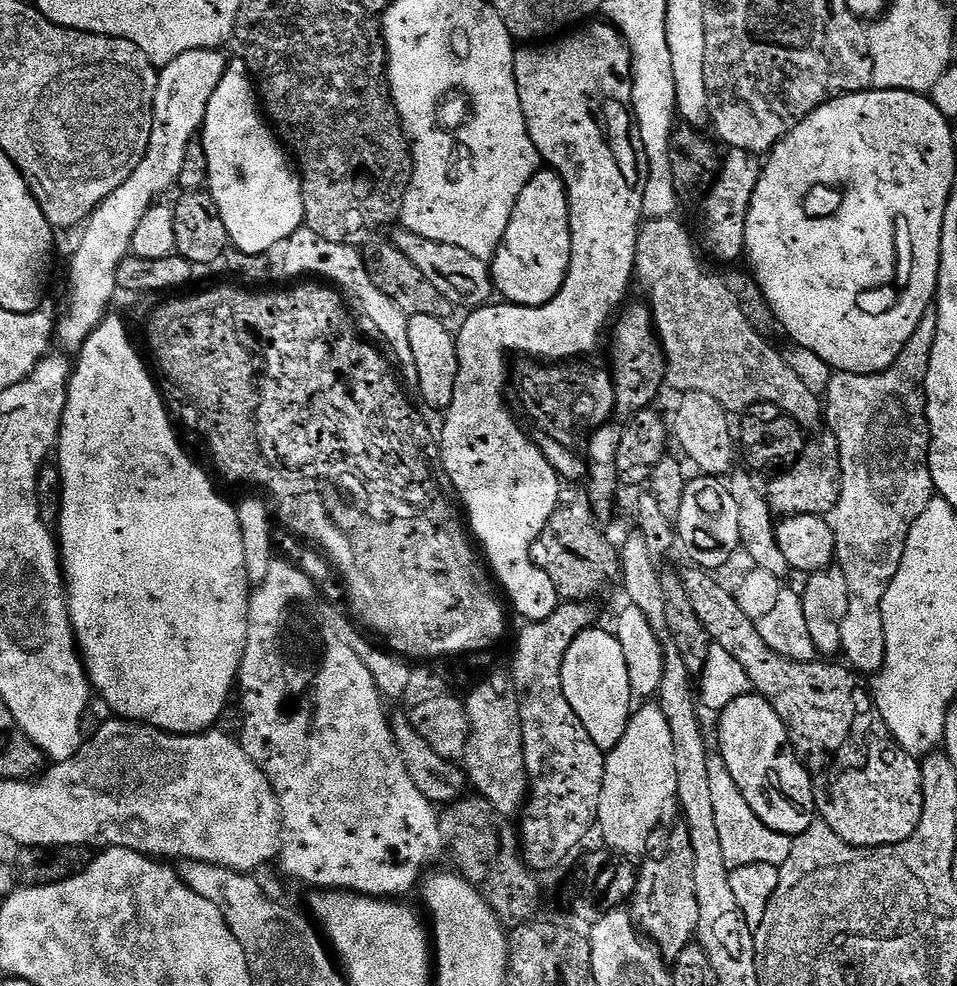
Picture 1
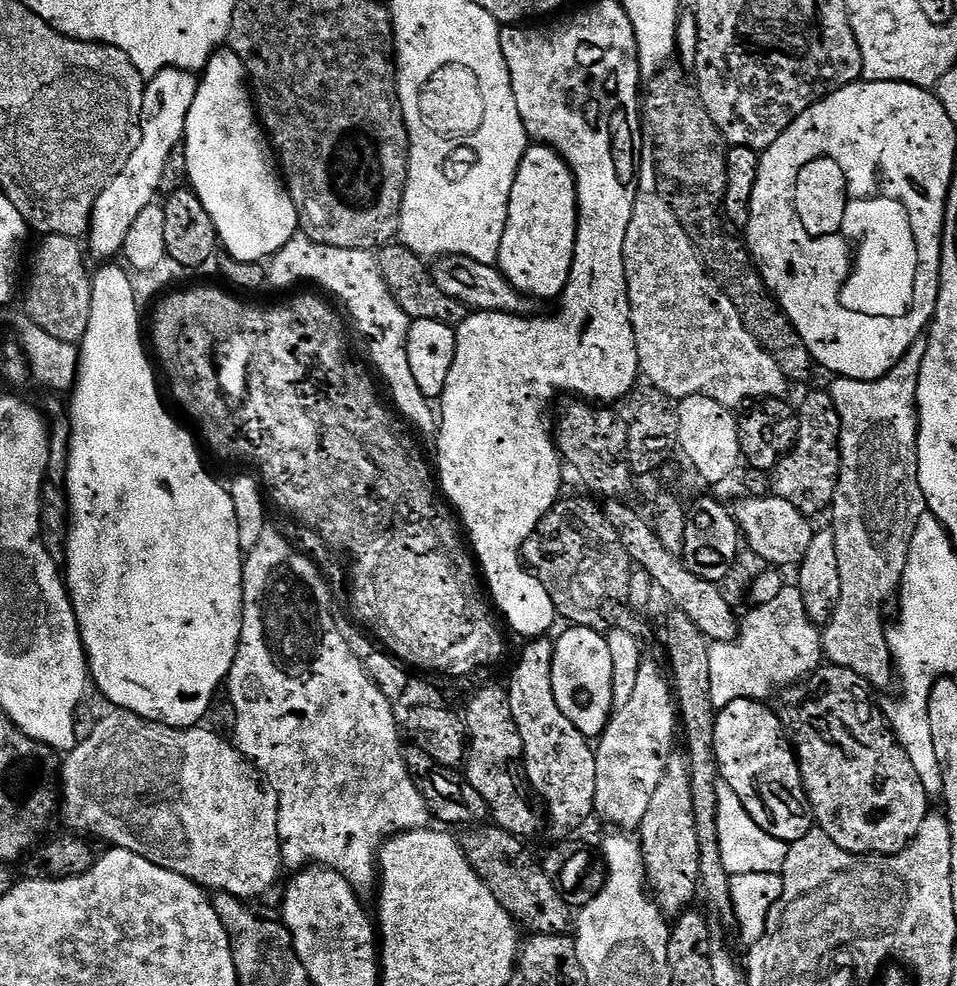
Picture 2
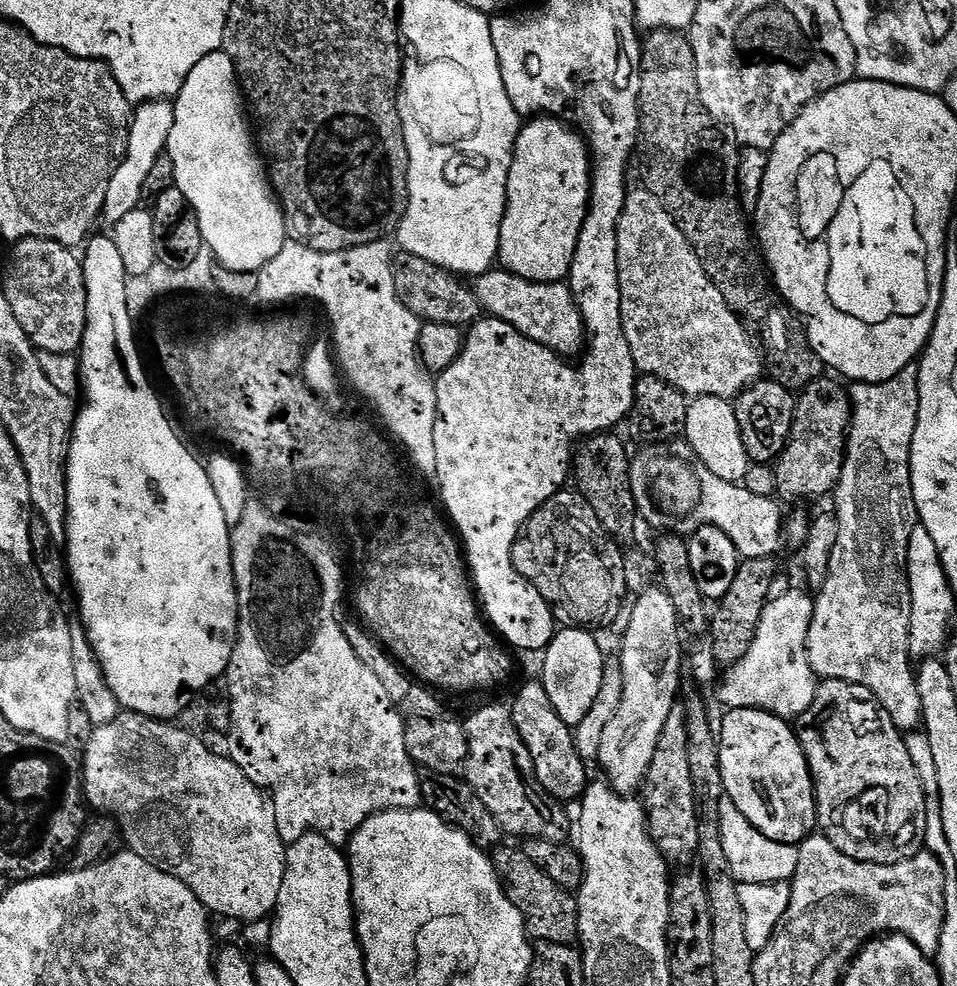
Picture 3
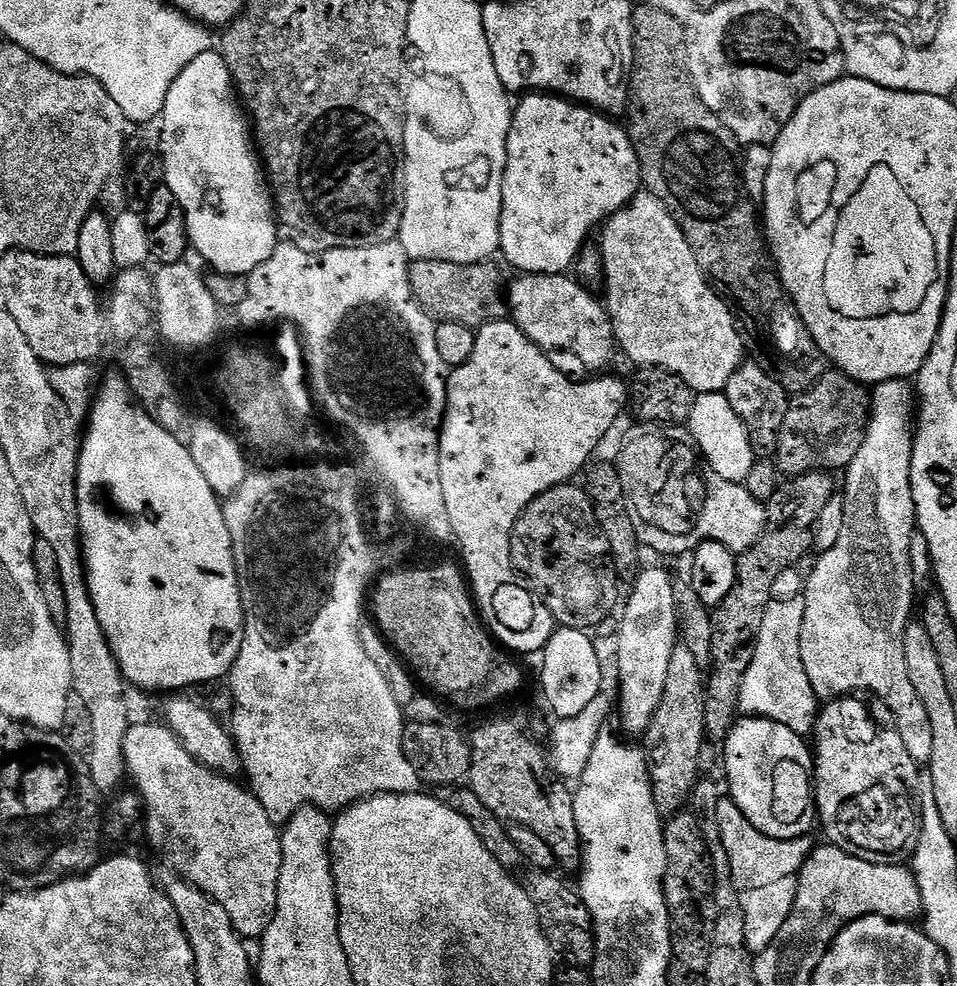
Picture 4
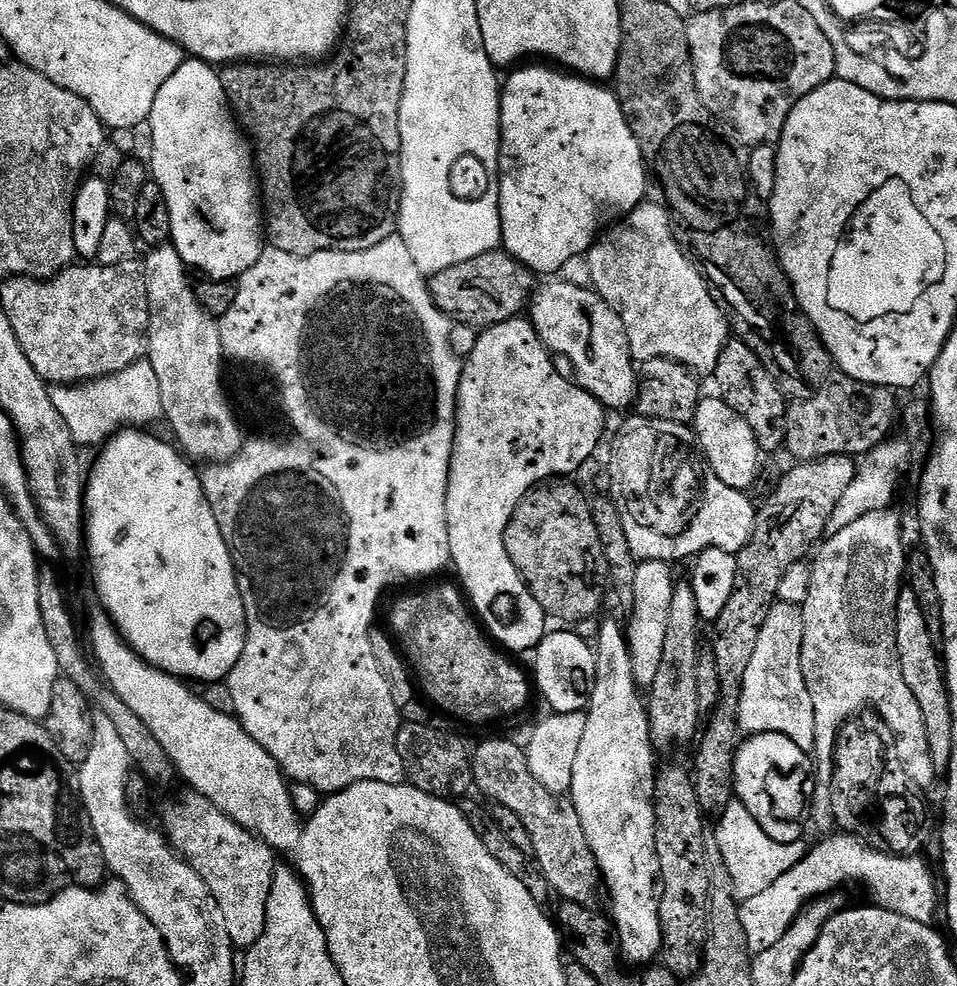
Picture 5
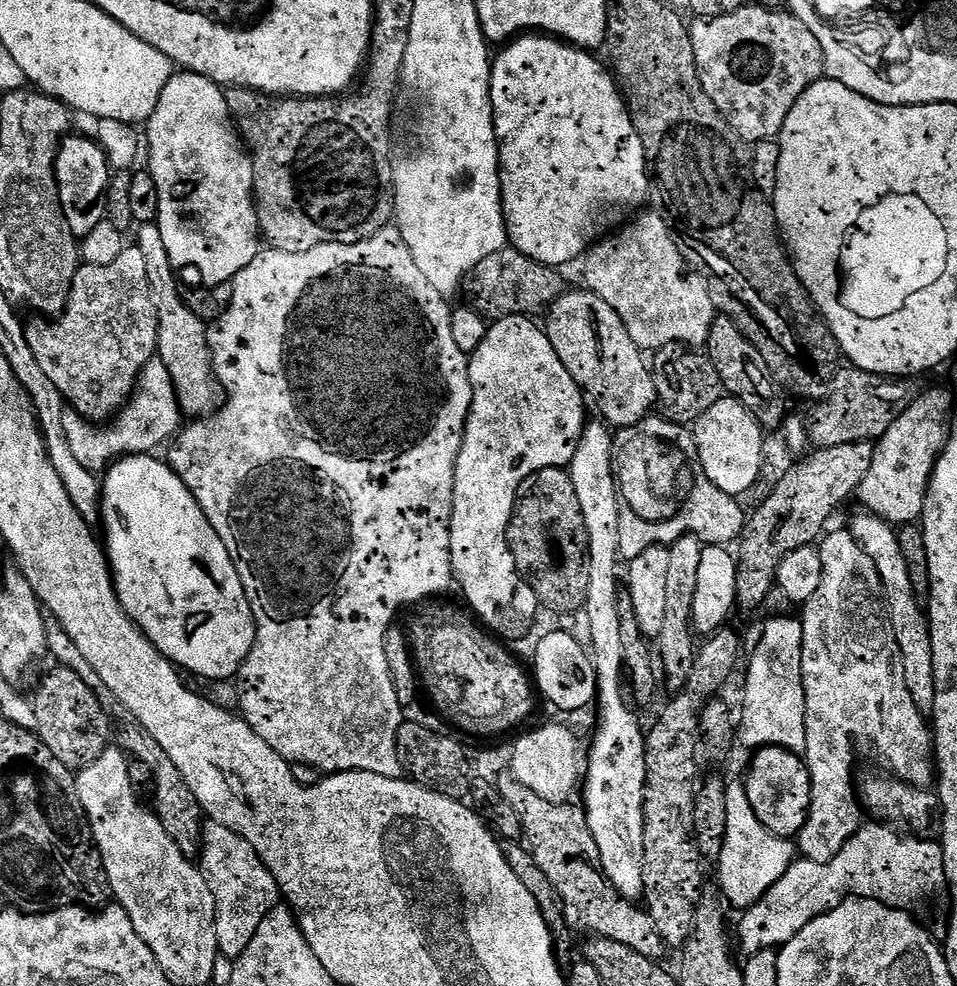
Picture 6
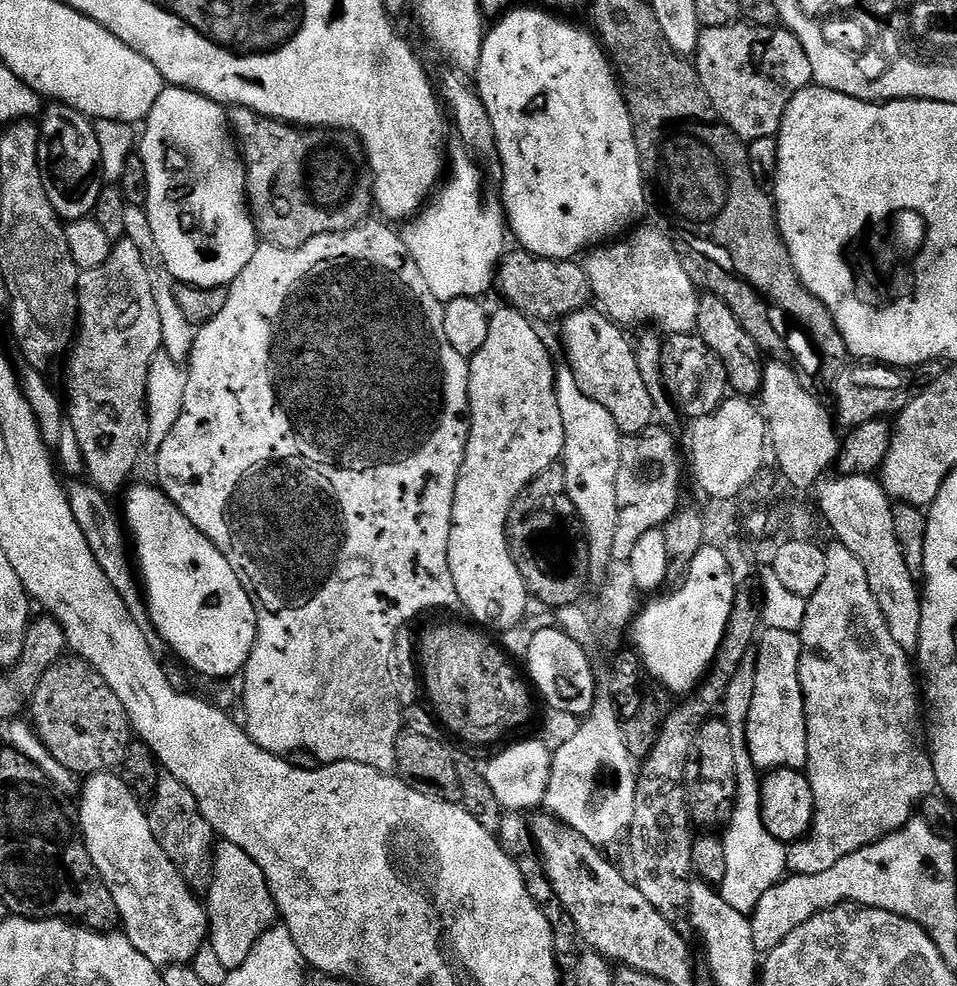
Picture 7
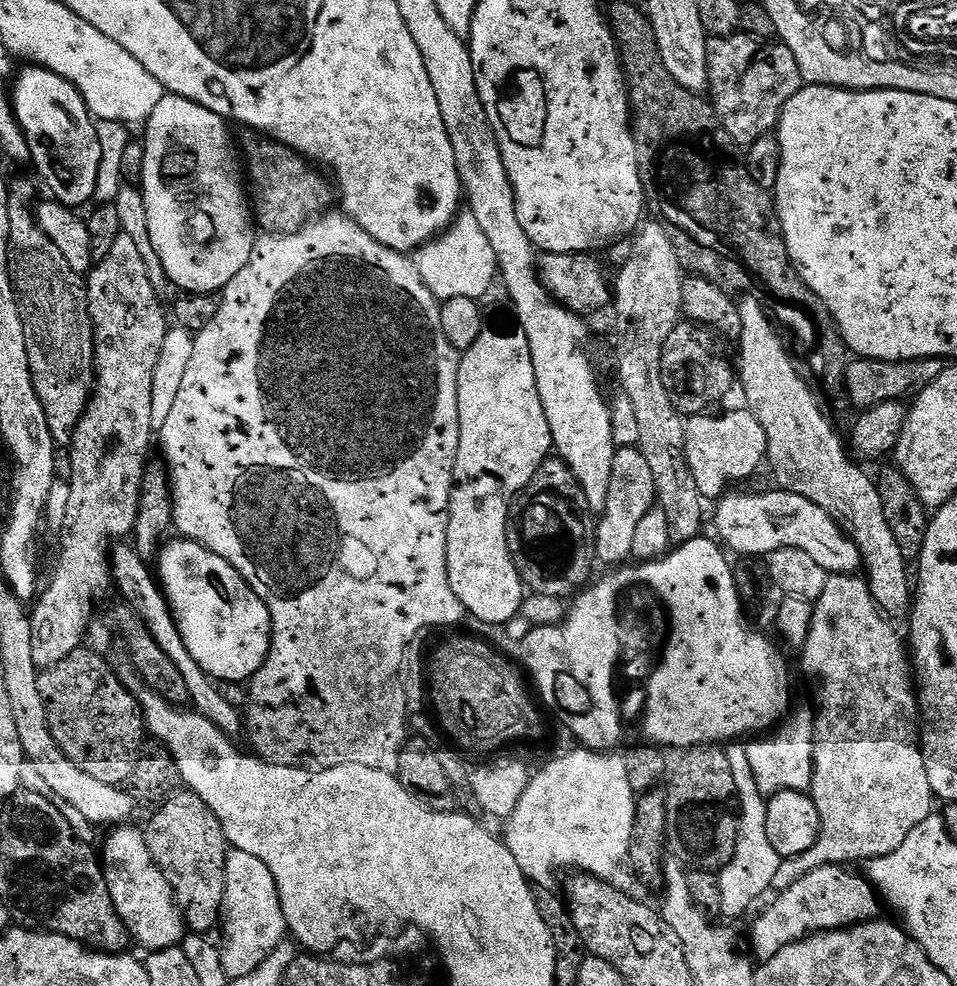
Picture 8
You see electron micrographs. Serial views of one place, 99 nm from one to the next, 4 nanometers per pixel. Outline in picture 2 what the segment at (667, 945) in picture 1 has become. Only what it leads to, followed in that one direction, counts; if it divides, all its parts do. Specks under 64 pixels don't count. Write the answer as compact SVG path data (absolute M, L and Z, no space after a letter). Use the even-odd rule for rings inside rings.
M671 755L665 761L662 779L650 798L646 817L638 829L638 838L647 868L649 889L665 917L675 918L693 905L691 902L695 896L697 899L701 857L688 766L681 755Z

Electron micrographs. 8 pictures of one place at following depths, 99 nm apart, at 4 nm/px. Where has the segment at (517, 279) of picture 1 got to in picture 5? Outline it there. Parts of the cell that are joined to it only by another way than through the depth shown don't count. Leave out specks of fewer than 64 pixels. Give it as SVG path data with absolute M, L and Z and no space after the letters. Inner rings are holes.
M536 62L529 63L527 66L513 67L509 72L512 73L509 74L508 81L506 79L503 81L502 91L500 94L500 218L502 221L502 244L509 256L512 256L515 260L519 260L520 263L532 269L533 273L541 274L540 272L556 272L559 270L559 268L566 267L567 264L575 258L575 256L583 257L585 253L587 253L588 249L596 243L598 237L605 231L605 229L623 220L624 217L630 215L633 210L639 206L639 204L645 203L647 196L644 195L646 195L648 192L648 180L650 184L650 172L644 162L644 151L640 149L640 140L634 134L634 130L628 124L626 117L624 117L624 111L622 110L620 100L616 96L615 91L608 89L607 92L607 90L604 89L607 87L601 86L599 83L593 82L585 77L569 74L567 71L557 70L552 66L541 66Z

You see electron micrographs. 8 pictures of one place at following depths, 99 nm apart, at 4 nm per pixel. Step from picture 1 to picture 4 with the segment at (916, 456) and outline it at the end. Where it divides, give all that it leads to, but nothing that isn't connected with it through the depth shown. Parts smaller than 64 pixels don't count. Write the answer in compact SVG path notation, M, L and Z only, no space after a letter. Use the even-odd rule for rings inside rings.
M887 380L875 385L871 389L872 406L868 417L868 432L864 435L862 450L858 450L856 457L850 461L844 476L844 525L842 534L838 534L838 542L830 550L819 553L816 565L812 568L812 573L807 573L806 583L803 585L804 605L806 614L802 622L802 666L806 666L806 678L810 678L810 686L814 694L824 702L837 696L849 694L869 694L873 692L877 701L887 704L891 710L896 728L902 734L902 742L905 743L906 750L910 756L919 764L929 763L933 756L934 734L931 733L930 718L927 717L926 706L918 698L918 693L910 683L910 673L906 671L906 650L904 649L904 635L908 629L912 616L912 603L916 600L916 587L918 581L912 574L912 563L910 562L910 542L912 535L917 532L916 507L914 506L914 494L912 493L912 442L914 439L914 405L917 403L918 396L914 391L913 385L908 380Z

